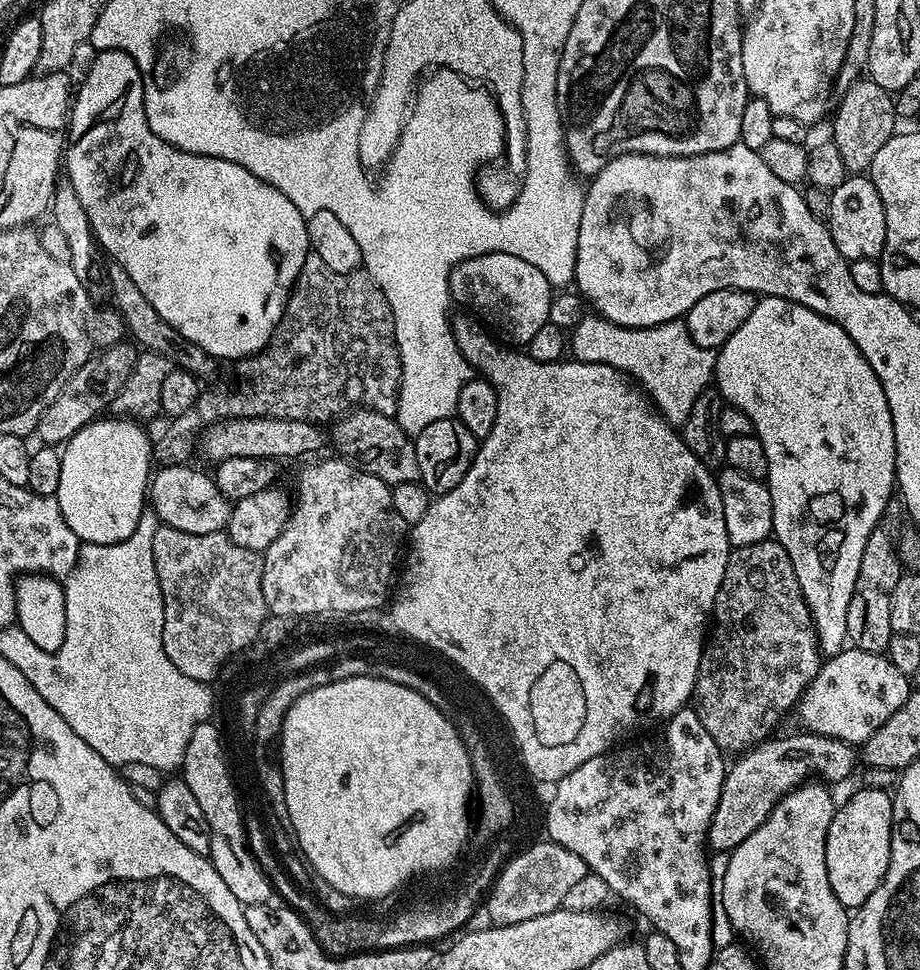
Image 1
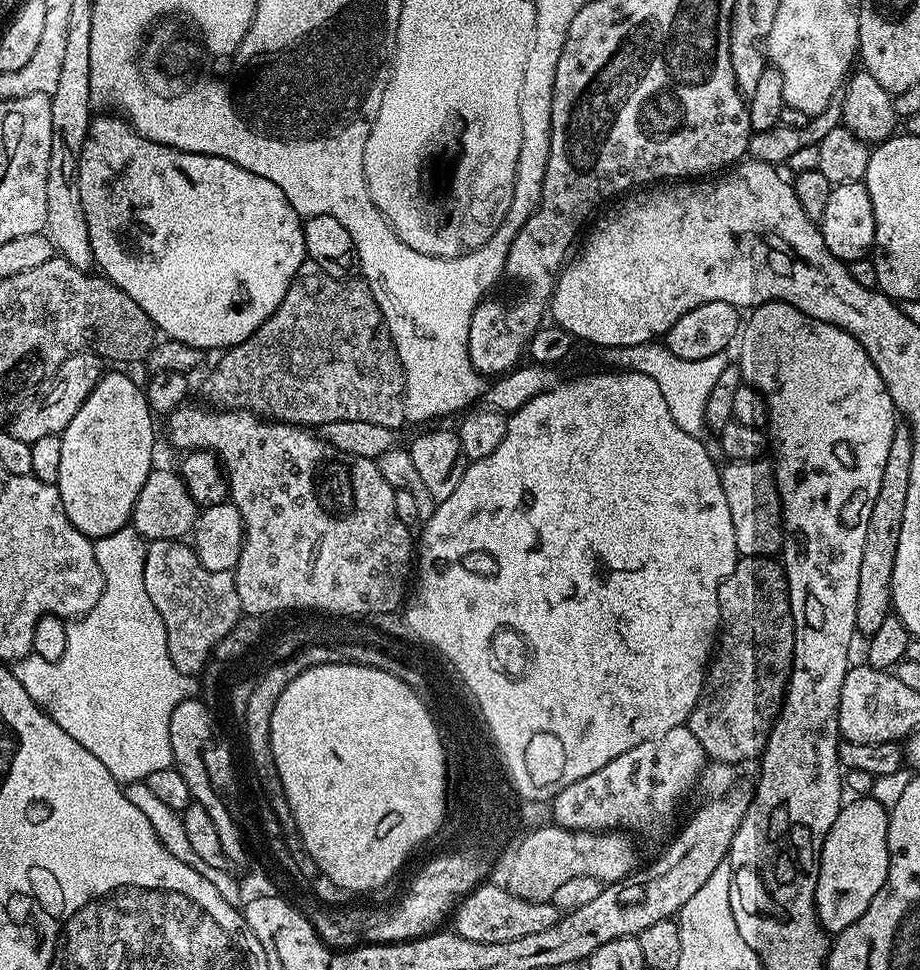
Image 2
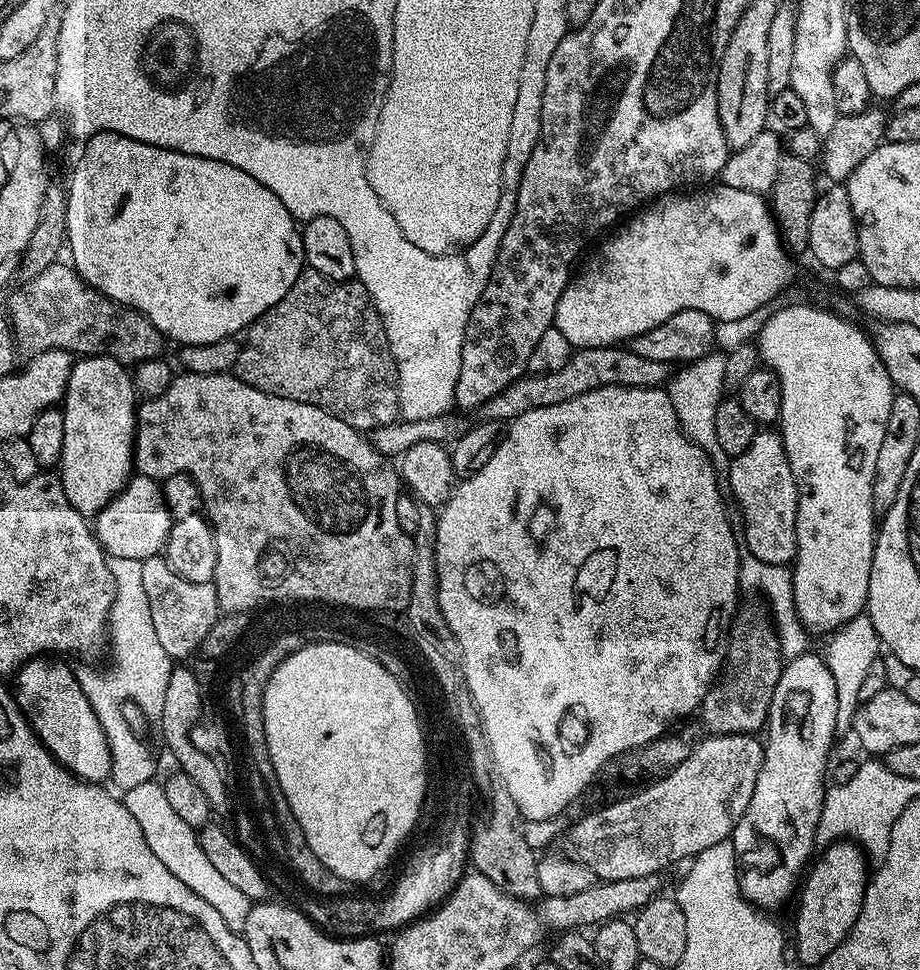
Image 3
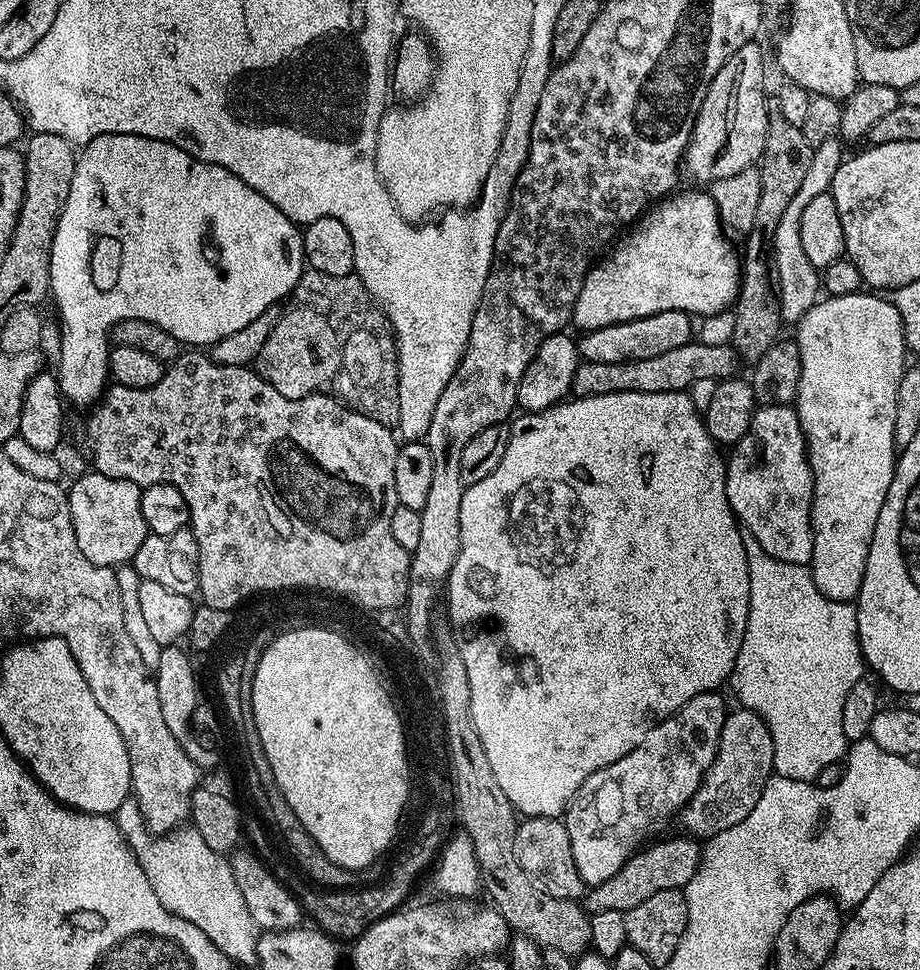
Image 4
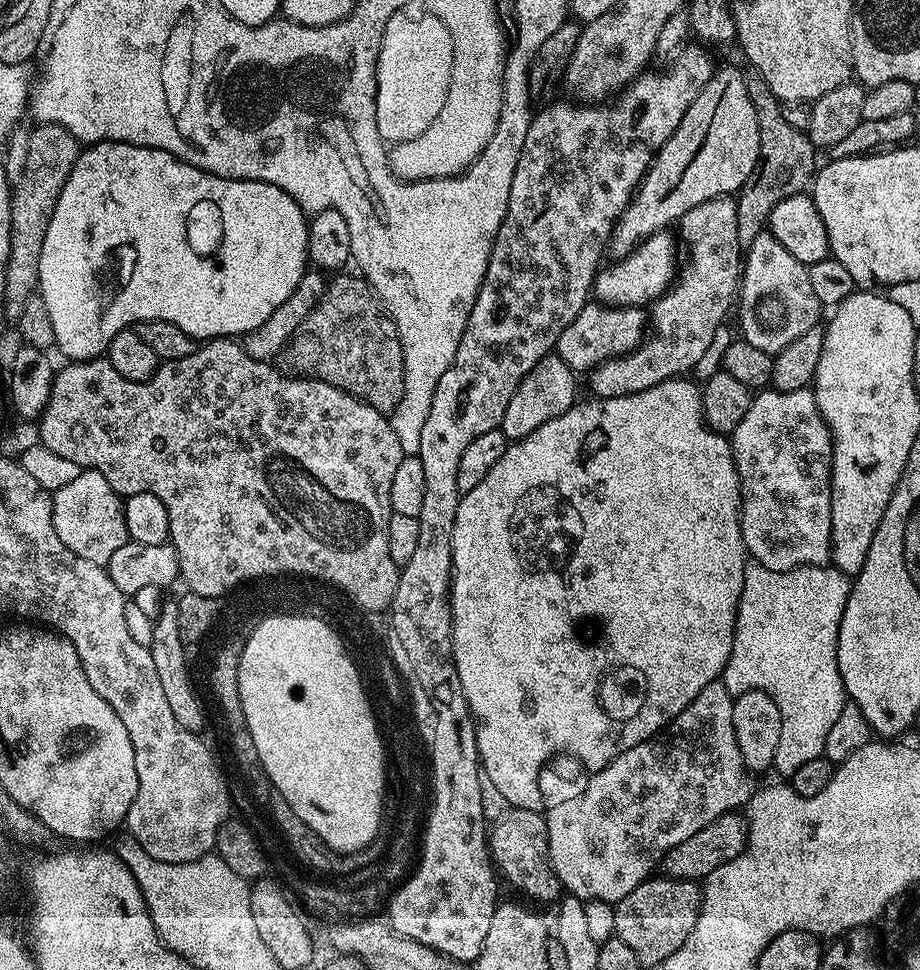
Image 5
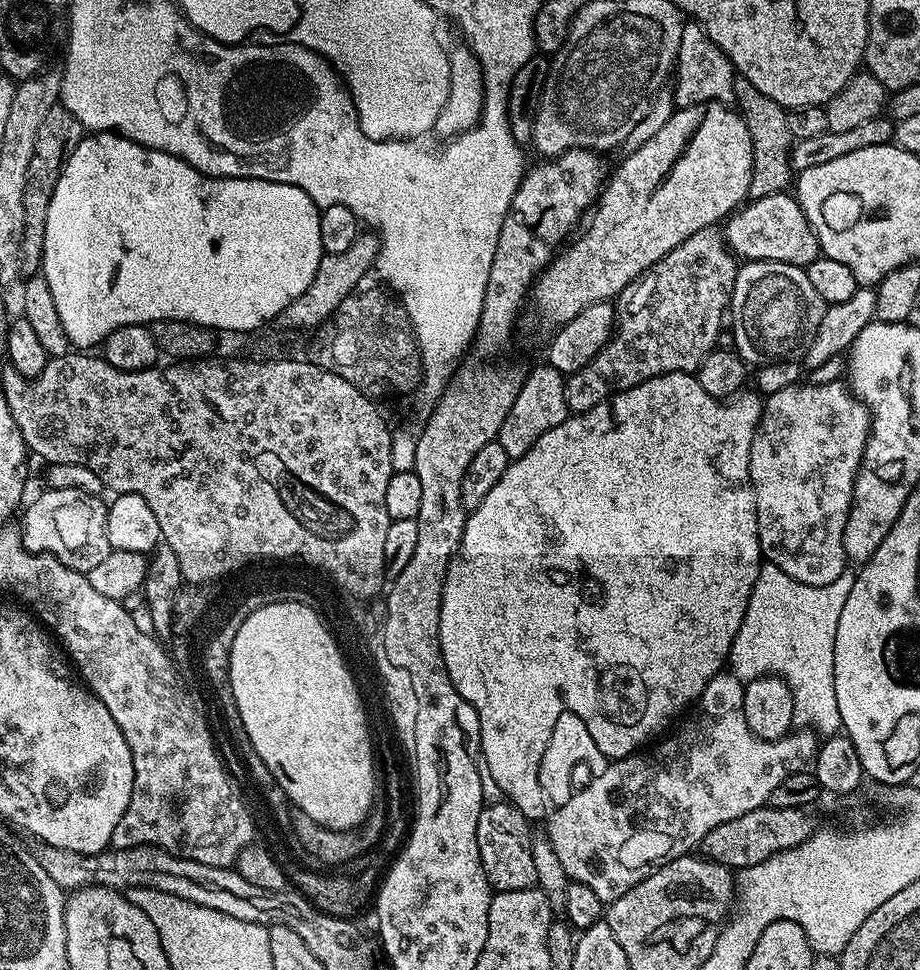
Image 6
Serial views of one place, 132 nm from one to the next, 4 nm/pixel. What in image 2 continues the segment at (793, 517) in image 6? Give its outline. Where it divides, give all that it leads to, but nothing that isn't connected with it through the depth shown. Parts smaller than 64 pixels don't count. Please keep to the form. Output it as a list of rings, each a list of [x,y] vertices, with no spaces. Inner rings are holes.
[[[767,459],[738,462],[733,460],[723,465],[720,473],[722,491],[726,494],[726,502],[730,505],[730,522],[734,522],[734,542],[740,556],[775,557],[784,547],[784,511],[780,505],[780,495],[776,485],[776,469]]]

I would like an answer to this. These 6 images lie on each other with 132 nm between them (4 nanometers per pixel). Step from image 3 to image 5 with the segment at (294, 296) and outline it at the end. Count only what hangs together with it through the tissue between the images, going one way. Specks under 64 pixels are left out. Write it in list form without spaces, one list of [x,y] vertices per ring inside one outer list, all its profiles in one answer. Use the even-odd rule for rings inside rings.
[[[359,275],[340,276],[333,284],[331,281],[325,287],[323,298],[314,306],[314,310],[310,310],[310,314],[306,314],[306,322],[302,322],[302,326],[298,326],[298,330],[292,335],[286,349],[287,356],[287,367],[293,373],[341,388],[343,392],[349,392],[351,396],[374,406],[374,410],[390,414],[398,406],[398,402],[402,402],[404,355],[400,335],[391,315],[376,293],[368,287],[368,281]]]

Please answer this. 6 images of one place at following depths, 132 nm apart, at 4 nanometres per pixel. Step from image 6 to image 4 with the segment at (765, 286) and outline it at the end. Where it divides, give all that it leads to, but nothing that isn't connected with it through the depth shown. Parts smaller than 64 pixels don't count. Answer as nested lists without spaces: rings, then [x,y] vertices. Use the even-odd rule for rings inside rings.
[[[832,137],[822,144],[821,147],[813,149],[812,160],[806,175],[798,186],[797,193],[791,198],[786,212],[782,214],[780,222],[775,227],[770,240],[770,258],[772,261],[772,272],[774,275],[774,286],[776,297],[780,304],[780,317],[790,324],[799,323],[806,310],[816,304],[820,296],[820,275],[819,269],[813,266],[803,249],[802,236],[799,233],[802,213],[806,210],[808,203],[818,195],[827,192],[832,187],[834,174],[844,159],[842,153],[843,145],[837,137]]]

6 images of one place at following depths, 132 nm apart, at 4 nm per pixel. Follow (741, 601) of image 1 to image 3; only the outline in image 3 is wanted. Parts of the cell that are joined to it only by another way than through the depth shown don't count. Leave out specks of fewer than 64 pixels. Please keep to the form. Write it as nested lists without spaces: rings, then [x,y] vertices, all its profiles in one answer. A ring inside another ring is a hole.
[[[760,608],[739,609],[728,632],[724,667],[700,703],[698,717],[711,735],[756,734],[767,725],[774,686],[780,677],[782,653],[775,627],[765,609]]]

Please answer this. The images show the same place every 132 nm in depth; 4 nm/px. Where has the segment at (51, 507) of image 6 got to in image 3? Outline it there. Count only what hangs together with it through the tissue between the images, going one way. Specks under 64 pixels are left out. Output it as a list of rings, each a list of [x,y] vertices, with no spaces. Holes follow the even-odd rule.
[[[136,474],[102,511],[96,513],[94,535],[108,556],[142,561],[163,553],[173,523],[172,515],[164,505],[161,485],[149,476]]]

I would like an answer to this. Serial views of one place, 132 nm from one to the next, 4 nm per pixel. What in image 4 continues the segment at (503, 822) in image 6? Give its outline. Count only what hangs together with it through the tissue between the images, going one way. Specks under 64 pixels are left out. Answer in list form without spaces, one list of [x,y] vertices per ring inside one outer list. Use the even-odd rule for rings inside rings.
[[[530,816],[521,819],[512,839],[516,860],[526,870],[530,879],[547,890],[554,898],[579,901],[585,895],[586,886],[574,866],[570,854],[570,838],[566,834],[563,819],[555,816]]]

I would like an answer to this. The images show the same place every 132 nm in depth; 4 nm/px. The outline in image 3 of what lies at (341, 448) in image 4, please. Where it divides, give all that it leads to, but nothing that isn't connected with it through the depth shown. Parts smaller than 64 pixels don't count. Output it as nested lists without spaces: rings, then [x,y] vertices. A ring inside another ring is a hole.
[[[181,371],[179,374],[173,375],[170,386],[166,386],[166,390],[162,394],[158,394],[158,398],[150,398],[143,401],[136,409],[136,430],[134,433],[134,443],[132,446],[132,459],[134,468],[141,476],[149,476],[152,480],[162,482],[166,478],[170,478],[174,474],[186,474],[194,481],[200,491],[200,502],[202,505],[203,515],[212,526],[214,534],[214,546],[216,547],[216,561],[214,562],[214,578],[212,585],[216,587],[216,597],[220,603],[221,613],[244,611],[247,608],[254,608],[259,604],[268,603],[272,596],[322,596],[327,600],[344,601],[344,584],[364,584],[364,586],[382,586],[382,574],[402,574],[406,570],[412,570],[414,566],[414,546],[412,545],[412,537],[409,533],[402,530],[402,526],[398,526],[398,498],[402,494],[402,481],[398,475],[397,469],[394,467],[393,461],[389,457],[384,456],[372,445],[371,439],[359,428],[350,426],[346,422],[342,422],[342,418],[334,418],[334,414],[330,414],[326,410],[322,410],[318,406],[310,406],[306,402],[298,402],[290,398],[282,398],[274,394],[266,394],[262,390],[258,390],[254,386],[250,386],[246,382],[242,382],[228,372],[219,372],[218,374],[194,374],[193,372]]]

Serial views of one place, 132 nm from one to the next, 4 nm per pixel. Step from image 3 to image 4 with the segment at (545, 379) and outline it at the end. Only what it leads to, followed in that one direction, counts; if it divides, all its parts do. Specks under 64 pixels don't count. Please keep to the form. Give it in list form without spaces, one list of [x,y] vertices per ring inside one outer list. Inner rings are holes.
[[[693,342],[686,346],[678,346],[678,350],[658,354],[655,358],[634,362],[583,361],[576,368],[571,395],[577,397],[618,394],[619,392],[637,392],[638,394],[688,392],[694,386],[694,382],[702,382],[702,378],[710,378],[717,382],[731,380],[739,373],[736,372],[739,368],[742,368],[742,358],[736,353],[731,343],[699,344],[699,342]]]

